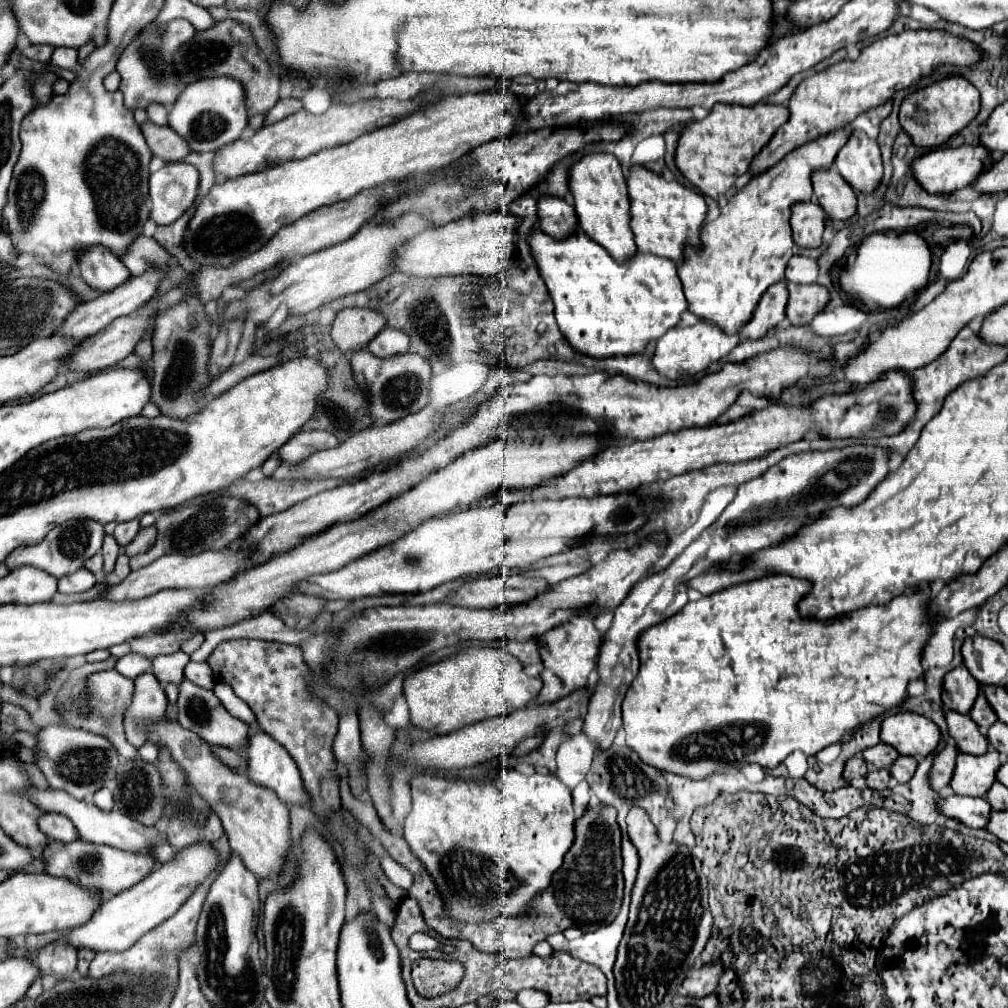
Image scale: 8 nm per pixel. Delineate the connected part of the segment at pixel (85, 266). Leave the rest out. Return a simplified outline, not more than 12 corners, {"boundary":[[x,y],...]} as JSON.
{"boundary":[[105,247],[77,255],[87,285],[111,291],[131,275]]}

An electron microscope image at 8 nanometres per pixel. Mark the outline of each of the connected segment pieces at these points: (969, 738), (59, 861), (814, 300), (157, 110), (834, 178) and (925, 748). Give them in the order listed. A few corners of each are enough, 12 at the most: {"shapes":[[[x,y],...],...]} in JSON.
{"shapes":[[[957,711],[945,715],[949,735],[961,753],[989,749],[985,735]],[[49,841],[49,875],[111,895],[145,879],[153,855]],[[787,281],[787,319],[809,323],[829,303],[817,283]],[[151,103],[147,111],[149,121],[167,125],[167,111],[163,105]],[[835,167],[813,173],[831,219],[849,219],[857,195]],[[905,711],[881,721],[881,741],[901,755],[927,757],[941,733]]]}

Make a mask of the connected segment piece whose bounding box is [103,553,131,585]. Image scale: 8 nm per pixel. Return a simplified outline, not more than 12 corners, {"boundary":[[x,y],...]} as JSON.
{"boundary":[[125,553],[117,557],[115,571],[103,583],[117,585],[131,573],[129,557]]}

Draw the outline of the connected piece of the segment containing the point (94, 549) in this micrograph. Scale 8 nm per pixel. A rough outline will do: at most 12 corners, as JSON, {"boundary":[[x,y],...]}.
{"boundary":[[73,519],[15,549],[9,571],[31,565],[67,577],[99,553],[101,523]]}

